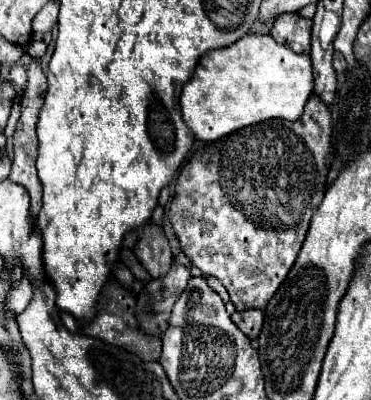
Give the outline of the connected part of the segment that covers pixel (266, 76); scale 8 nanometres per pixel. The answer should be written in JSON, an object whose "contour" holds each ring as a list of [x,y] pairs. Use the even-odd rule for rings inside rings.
{"contour":[[[247,34],[231,46],[209,50],[207,54],[201,56],[191,80],[183,86],[179,106],[183,122],[189,126],[189,130],[197,140],[217,142],[235,130],[241,130],[245,126],[269,118],[297,120],[303,114],[303,106],[311,96],[311,92],[313,92],[313,72],[311,72],[311,58],[307,54],[295,54],[289,48],[277,44],[271,36]]]}

